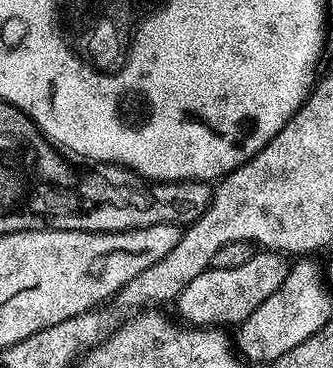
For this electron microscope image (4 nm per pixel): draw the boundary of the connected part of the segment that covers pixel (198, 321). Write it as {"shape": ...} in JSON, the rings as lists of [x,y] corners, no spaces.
{"shape":[[[263,249],[252,254],[251,259],[245,261],[245,265],[240,265],[238,269],[226,271],[211,267],[193,277],[193,281],[189,281],[189,285],[185,285],[185,289],[179,295],[177,306],[184,315],[182,318],[188,324],[197,327],[215,329],[220,325],[227,325],[223,323],[238,325],[246,321],[249,313],[253,313],[253,309],[257,309],[257,305],[261,305],[265,297],[277,290],[281,281],[285,281],[288,270],[288,260],[280,252]]]}

